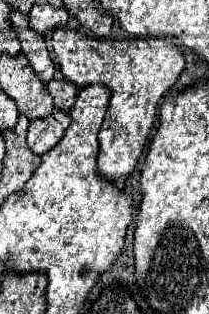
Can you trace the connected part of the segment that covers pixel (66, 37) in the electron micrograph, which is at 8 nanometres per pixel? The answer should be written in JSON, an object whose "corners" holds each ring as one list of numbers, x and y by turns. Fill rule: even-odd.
{"corners":[[61,28,53,32,51,44,53,54,59,62,59,70,63,72,65,80,75,84,77,88,85,88,89,84,103,84,111,90,113,100,109,102,107,116,99,130,97,174,113,184,121,178,125,180,133,172,149,140,159,100,173,88,185,66,179,48,161,38,157,38,157,46,155,42,141,38,123,42,105,42,91,34]]}

